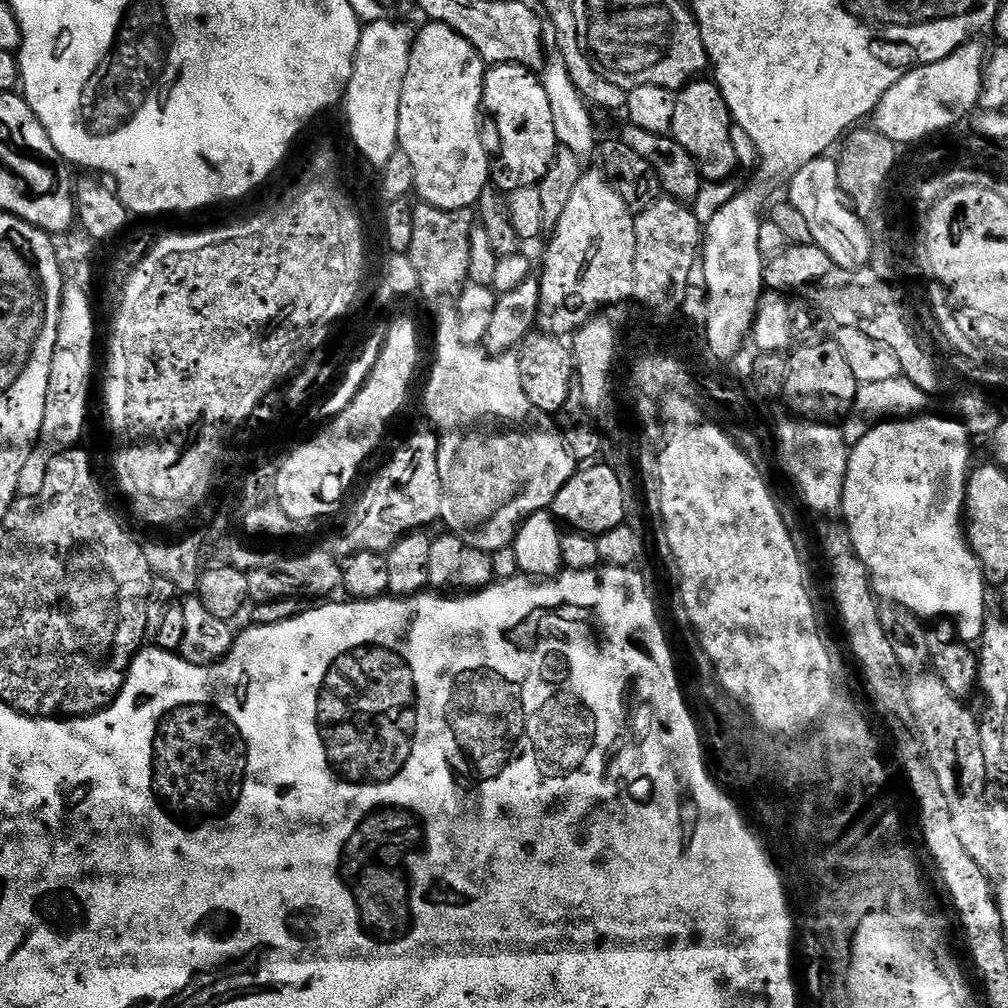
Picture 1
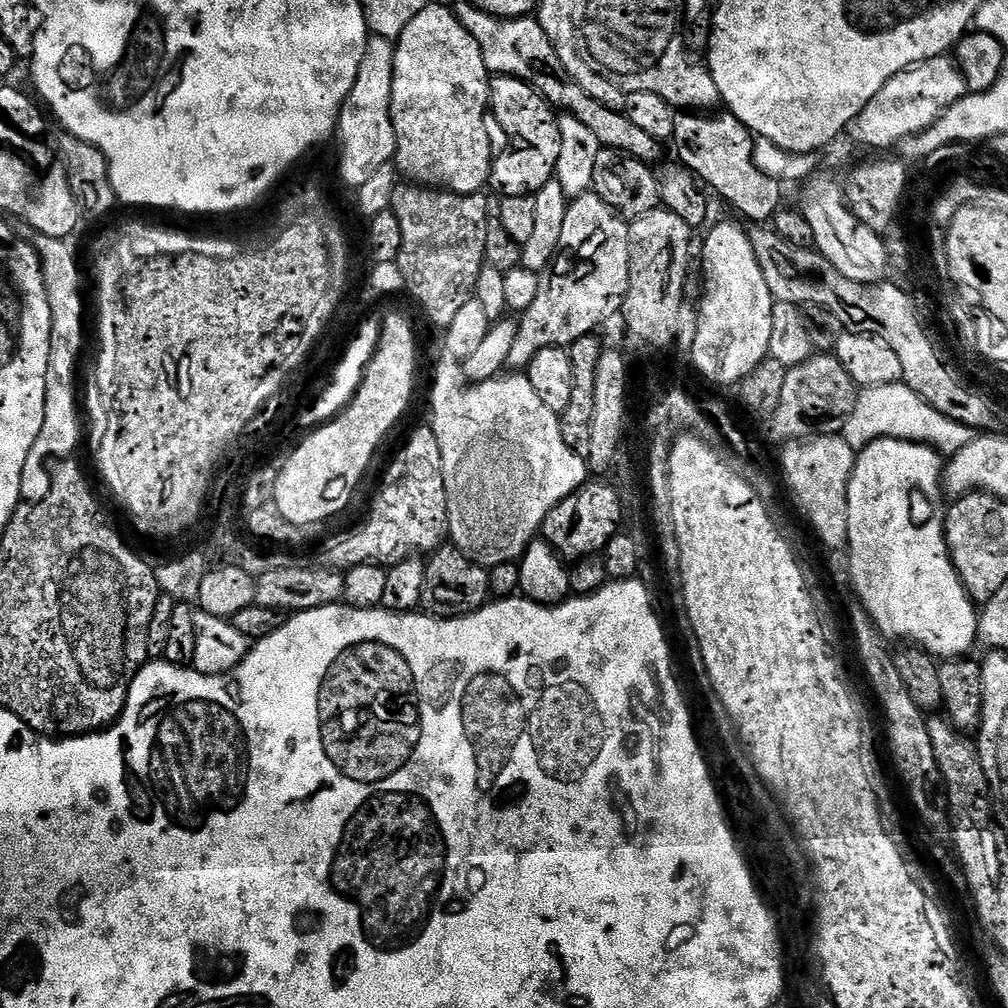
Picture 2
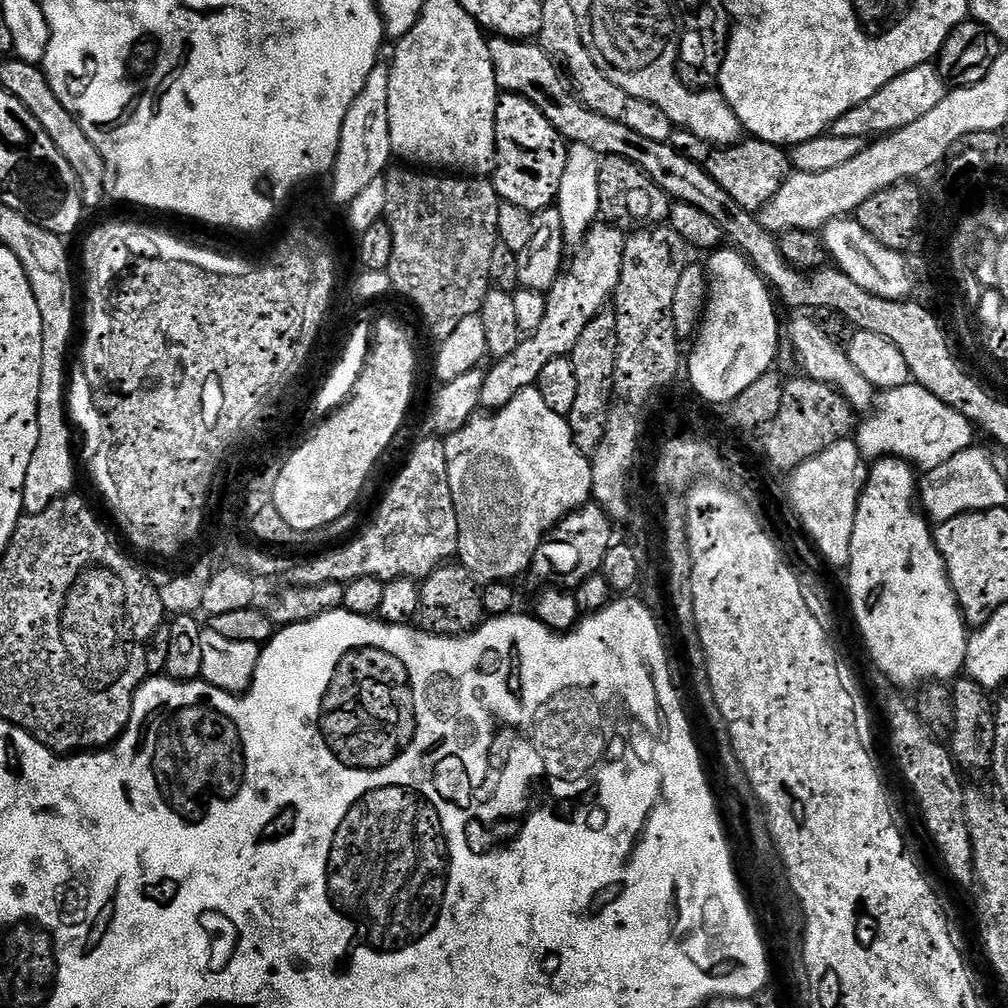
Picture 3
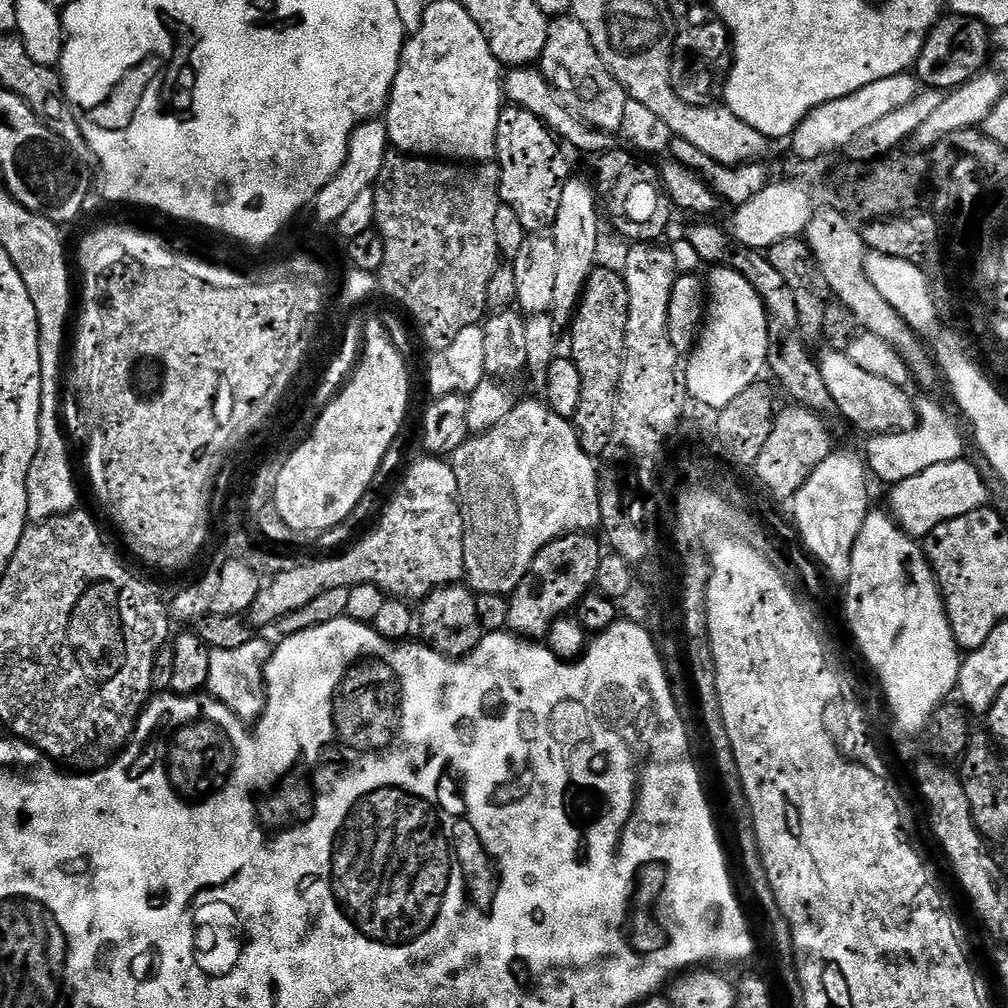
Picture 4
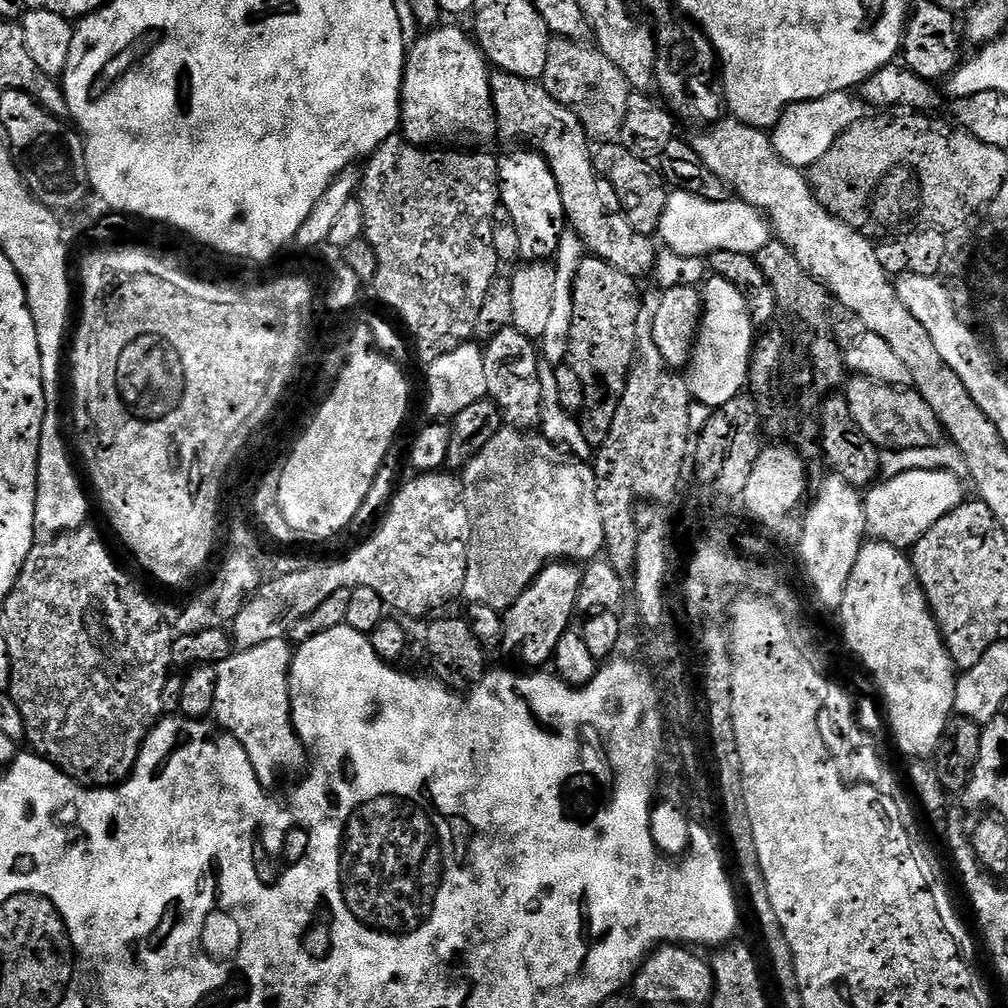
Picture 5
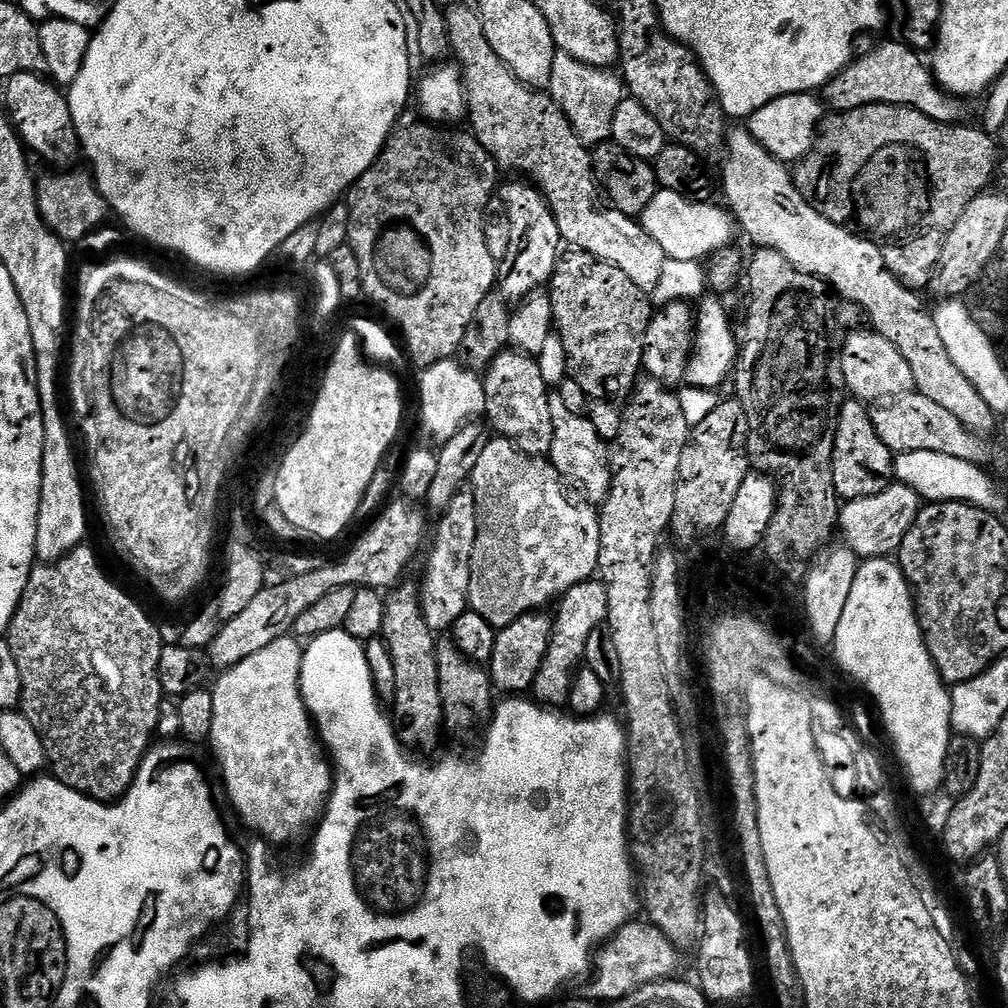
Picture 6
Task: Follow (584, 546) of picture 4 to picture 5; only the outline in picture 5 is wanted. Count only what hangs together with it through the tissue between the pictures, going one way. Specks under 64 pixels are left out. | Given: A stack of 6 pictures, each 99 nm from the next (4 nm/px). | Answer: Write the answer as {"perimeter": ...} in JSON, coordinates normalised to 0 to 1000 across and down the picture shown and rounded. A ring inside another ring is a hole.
{"perimeter":[[[549,558],[539,563],[528,580],[499,608],[501,647],[512,659],[521,659],[521,664],[536,665],[540,658],[552,650],[552,642],[558,633],[568,622],[567,611],[572,610],[573,583],[576,564],[567,558]]]}

